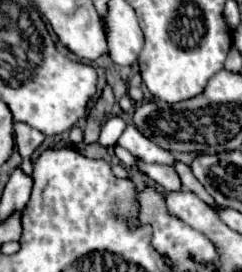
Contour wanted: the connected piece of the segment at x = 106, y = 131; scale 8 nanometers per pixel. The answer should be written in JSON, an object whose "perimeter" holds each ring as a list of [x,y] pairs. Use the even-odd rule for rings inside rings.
{"perimeter":[[[111,117],[105,125],[103,125],[103,131],[101,131],[101,137],[99,137],[99,143],[103,147],[113,147],[119,139],[119,135],[123,133],[123,129],[127,127],[127,123],[121,119],[121,117]]]}

